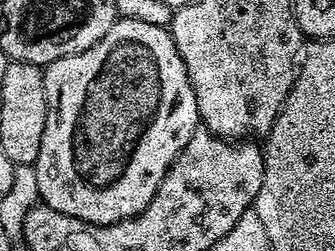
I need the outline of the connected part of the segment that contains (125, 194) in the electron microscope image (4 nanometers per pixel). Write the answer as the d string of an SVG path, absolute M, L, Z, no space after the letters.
M118 18L114 22L114 26L110 26L110 30L106 30L106 38L102 38L94 46L90 46L90 50L86 50L82 54L74 54L73 56L58 58L54 62L50 62L44 68L44 85L46 86L46 106L48 107L46 110L46 130L42 130L42 146L38 150L38 158L35 163L36 173L38 174L40 200L62 214L70 214L70 218L82 218L82 222L90 222L91 224L117 224L120 220L128 220L132 216L137 216L139 212L144 210L146 206L150 204L150 198L154 198L158 186L162 186L162 178L166 178L166 174L170 170L174 158L178 158L178 154L182 154L186 142L190 142L190 138L196 133L197 127L201 123L198 102L196 101L196 95L194 94L194 86L190 82L188 71L182 62L182 54L178 52L178 46L172 37L171 31L162 26L154 26L154 22L138 22L138 18Z

